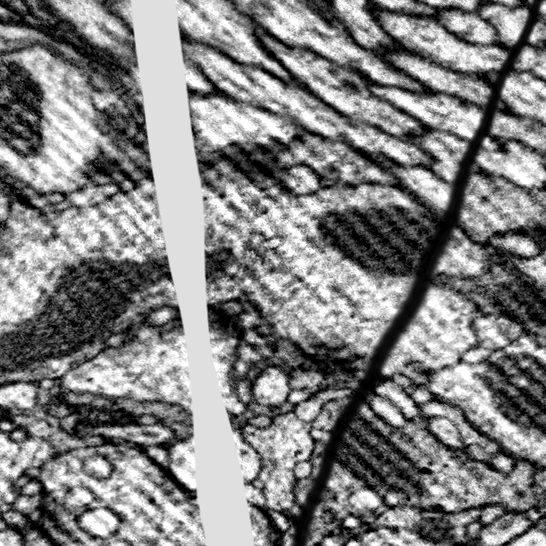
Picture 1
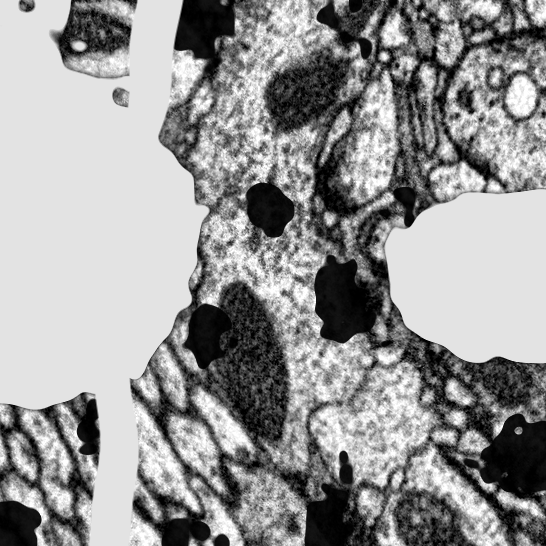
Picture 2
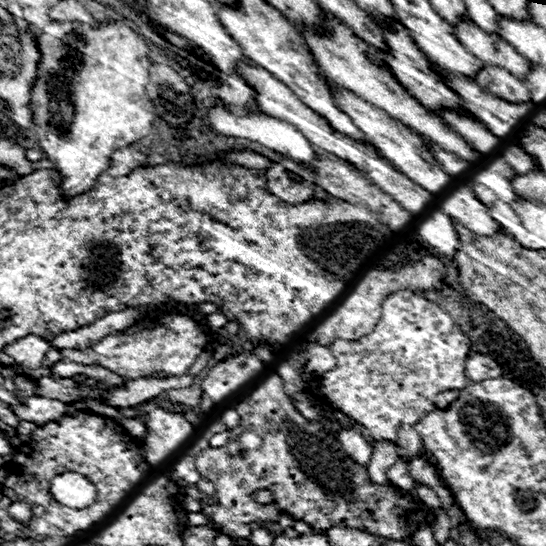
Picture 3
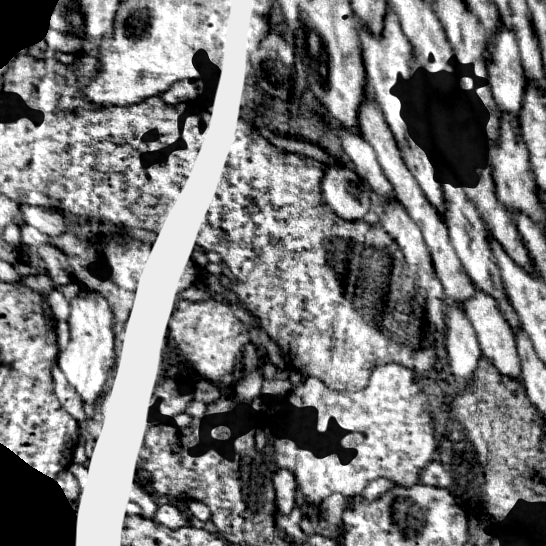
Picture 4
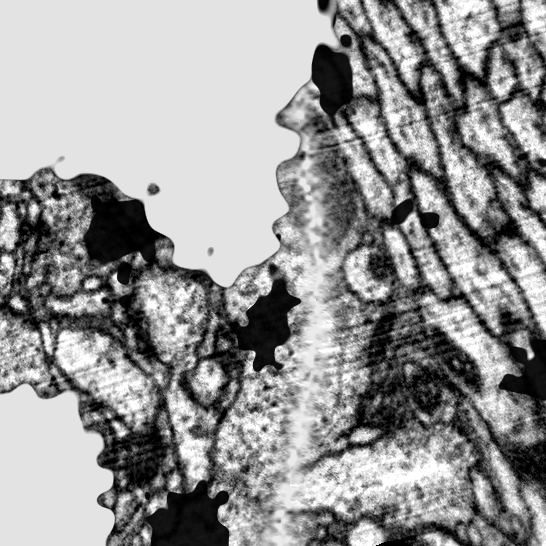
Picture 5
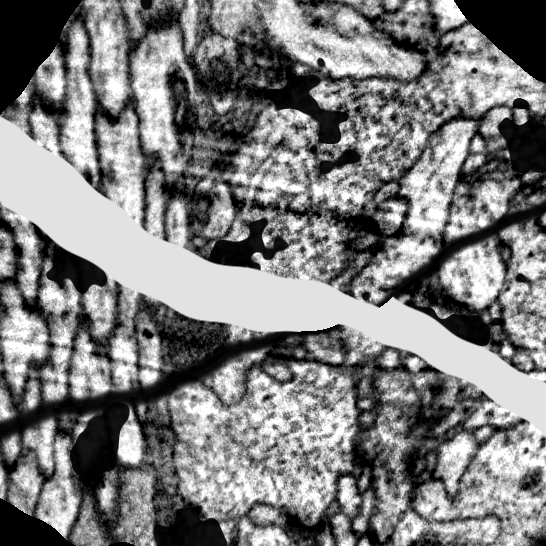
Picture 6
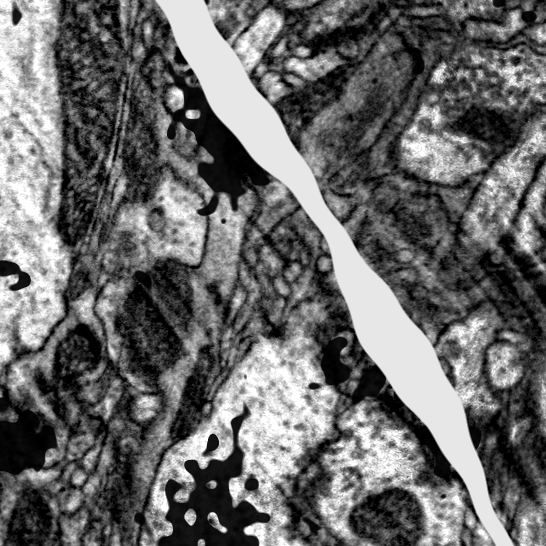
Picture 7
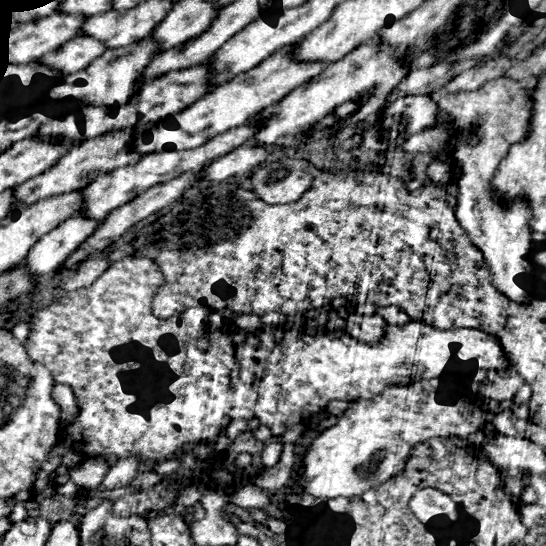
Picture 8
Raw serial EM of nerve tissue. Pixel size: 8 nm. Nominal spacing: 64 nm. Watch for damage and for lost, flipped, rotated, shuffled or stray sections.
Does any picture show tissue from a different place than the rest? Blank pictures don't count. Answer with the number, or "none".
7

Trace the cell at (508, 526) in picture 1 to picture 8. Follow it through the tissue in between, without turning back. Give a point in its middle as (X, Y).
(64, 545)

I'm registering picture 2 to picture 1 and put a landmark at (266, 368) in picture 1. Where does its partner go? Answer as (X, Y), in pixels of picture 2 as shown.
(377, 239)

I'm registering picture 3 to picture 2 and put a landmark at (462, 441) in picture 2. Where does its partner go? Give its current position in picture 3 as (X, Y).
(403, 454)

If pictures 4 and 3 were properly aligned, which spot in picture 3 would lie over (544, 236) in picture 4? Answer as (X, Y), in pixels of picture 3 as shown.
(493, 132)

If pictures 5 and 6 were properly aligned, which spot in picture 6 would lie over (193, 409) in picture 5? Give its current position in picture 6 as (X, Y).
(422, 201)

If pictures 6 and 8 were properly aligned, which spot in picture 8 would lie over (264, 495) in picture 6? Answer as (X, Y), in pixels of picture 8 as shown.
(83, 387)

